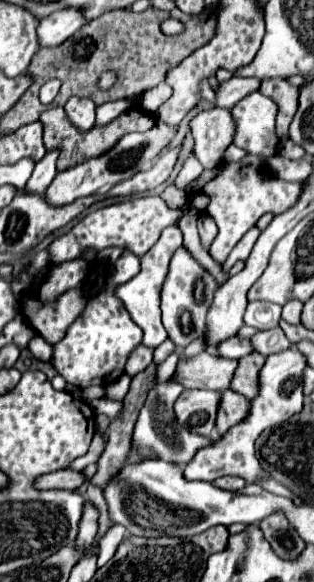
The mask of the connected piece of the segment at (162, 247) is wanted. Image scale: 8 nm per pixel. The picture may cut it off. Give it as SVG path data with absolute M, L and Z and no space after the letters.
M176 225L166 227L162 231L160 239L156 241L156 245L146 253L146 259L142 259L140 273L132 281L126 281L114 289L114 295L126 305L132 321L144 331L144 345L148 345L148 347L158 347L168 337L166 329L162 327L162 319L160 319L160 315L162 315L162 311L160 311L160 289L162 289L162 283L164 283L164 277L168 271L170 257L174 255L174 251L180 245L182 245L182 231Z

